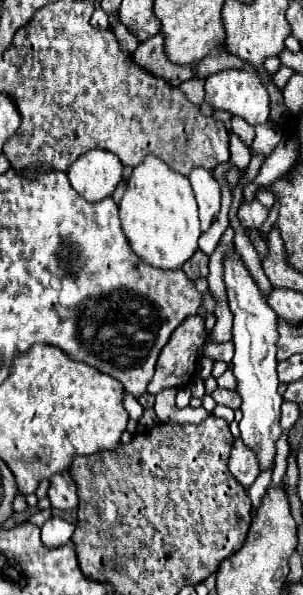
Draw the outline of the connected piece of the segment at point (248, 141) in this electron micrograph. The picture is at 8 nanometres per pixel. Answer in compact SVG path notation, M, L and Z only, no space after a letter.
M233 117L231 119L231 133L235 133L251 149L253 139L255 139L255 131L253 131L253 127L247 121L243 121L241 117Z

